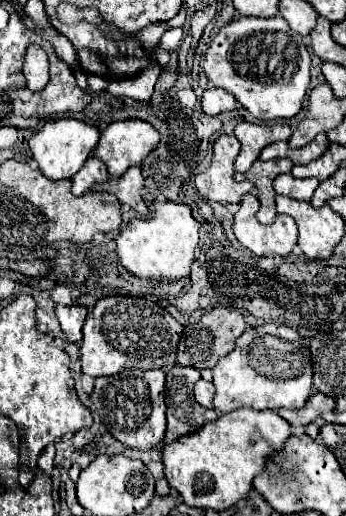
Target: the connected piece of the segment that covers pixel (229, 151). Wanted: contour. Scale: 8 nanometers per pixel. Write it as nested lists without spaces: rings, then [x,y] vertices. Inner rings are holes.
[[[219,135],[215,139],[209,169],[195,175],[195,187],[203,197],[219,203],[239,203],[243,193],[251,191],[253,181],[233,181],[233,161],[237,153],[239,141],[233,135]]]

